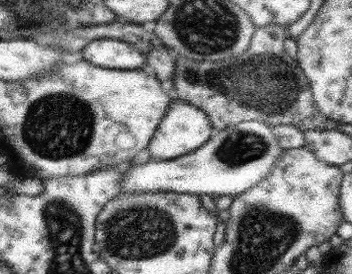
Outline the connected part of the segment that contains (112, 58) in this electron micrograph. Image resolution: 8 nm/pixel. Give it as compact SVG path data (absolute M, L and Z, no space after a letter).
M94 39L82 49L82 61L102 69L140 71L144 67L144 53L116 39Z

